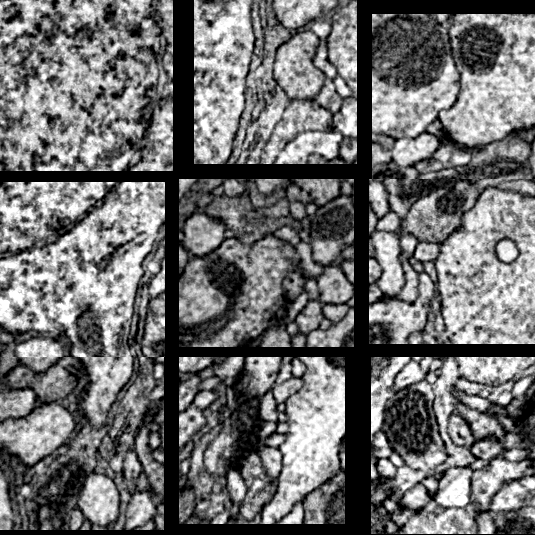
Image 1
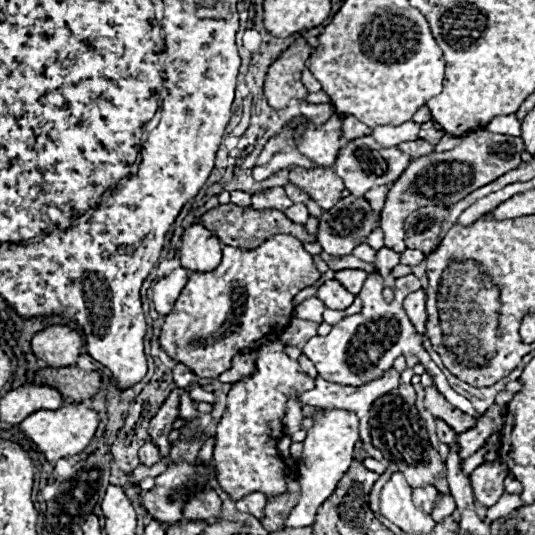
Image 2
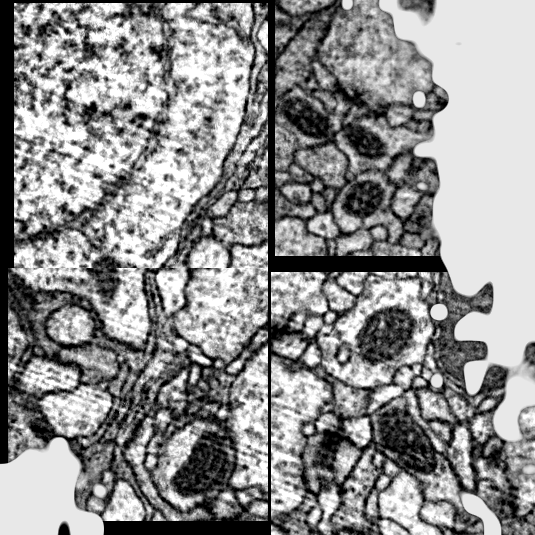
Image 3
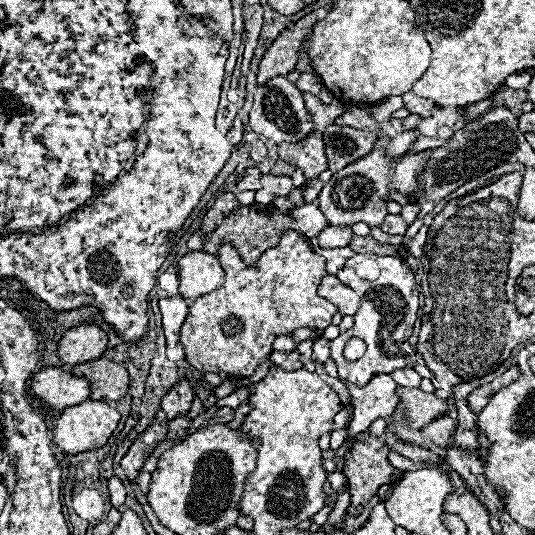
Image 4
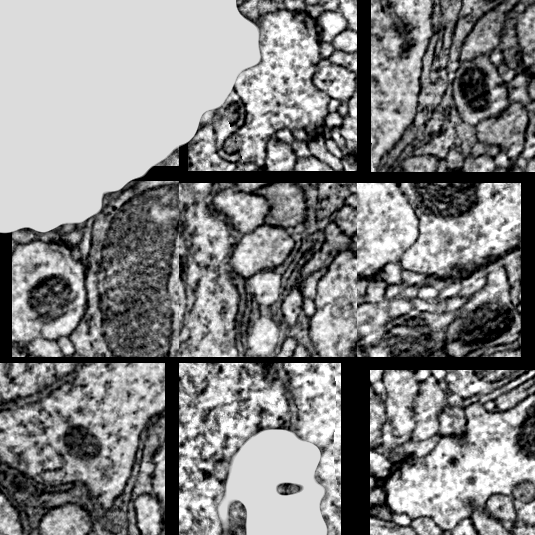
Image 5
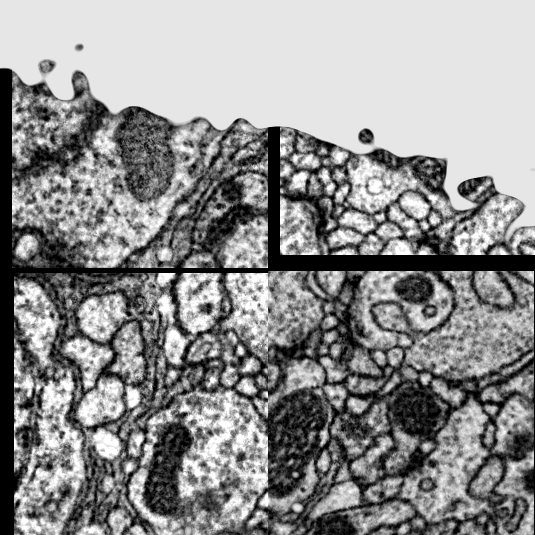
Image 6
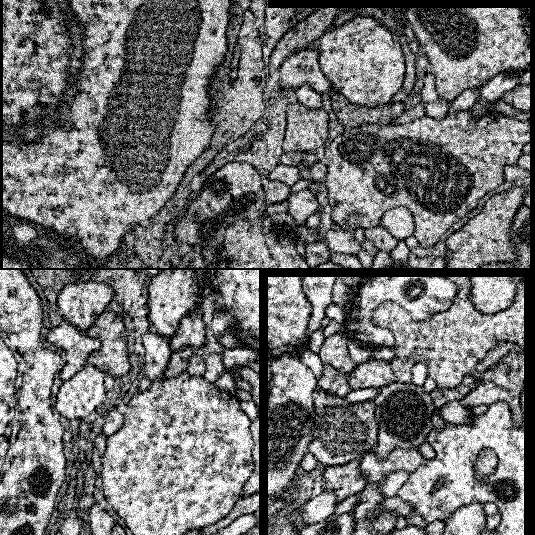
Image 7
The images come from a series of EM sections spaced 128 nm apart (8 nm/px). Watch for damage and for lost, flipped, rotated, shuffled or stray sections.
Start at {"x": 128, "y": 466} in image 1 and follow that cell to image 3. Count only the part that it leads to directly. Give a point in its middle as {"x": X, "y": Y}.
{"x": 164, "y": 418}

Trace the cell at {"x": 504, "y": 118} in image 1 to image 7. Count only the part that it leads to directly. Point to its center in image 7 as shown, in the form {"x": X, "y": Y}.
{"x": 466, "y": 26}

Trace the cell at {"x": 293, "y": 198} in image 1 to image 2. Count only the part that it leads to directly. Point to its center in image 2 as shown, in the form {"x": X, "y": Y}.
{"x": 294, "y": 194}

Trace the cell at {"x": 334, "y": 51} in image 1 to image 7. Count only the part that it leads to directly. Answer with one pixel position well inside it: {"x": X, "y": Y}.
{"x": 364, "y": 62}

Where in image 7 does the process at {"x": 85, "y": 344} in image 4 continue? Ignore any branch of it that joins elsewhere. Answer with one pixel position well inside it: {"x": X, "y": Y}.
{"x": 81, "y": 304}

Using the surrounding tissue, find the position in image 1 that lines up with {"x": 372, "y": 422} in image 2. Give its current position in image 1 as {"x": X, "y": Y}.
{"x": 386, "y": 420}

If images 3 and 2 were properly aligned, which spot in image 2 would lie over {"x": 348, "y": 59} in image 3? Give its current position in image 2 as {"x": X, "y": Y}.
{"x": 341, "y": 71}

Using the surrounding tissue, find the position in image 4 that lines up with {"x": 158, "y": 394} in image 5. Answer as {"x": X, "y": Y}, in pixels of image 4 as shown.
{"x": 181, "y": 205}

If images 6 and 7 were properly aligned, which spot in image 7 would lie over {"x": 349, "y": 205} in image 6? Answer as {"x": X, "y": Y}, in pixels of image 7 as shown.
{"x": 332, "y": 226}

